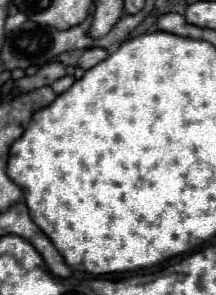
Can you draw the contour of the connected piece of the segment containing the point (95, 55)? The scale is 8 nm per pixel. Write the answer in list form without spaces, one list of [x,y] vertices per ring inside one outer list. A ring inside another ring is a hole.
[[[85,49],[83,55],[81,55],[81,59],[79,59],[79,67],[87,71],[87,69],[95,67],[97,63],[101,63],[105,57],[107,57],[105,49]]]

